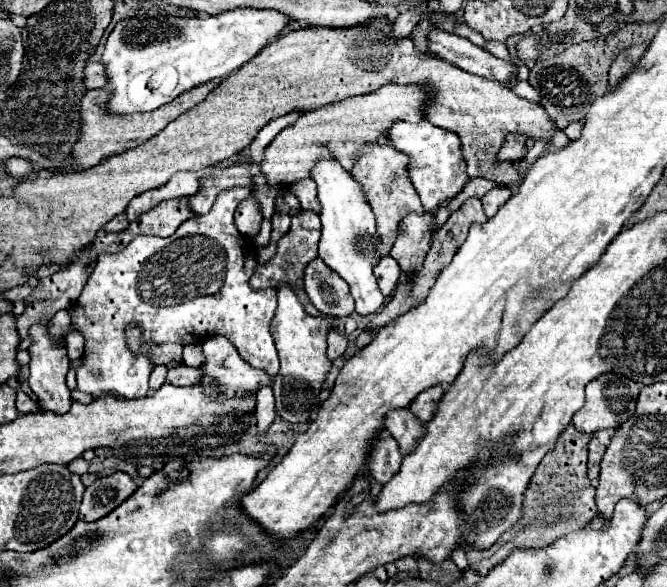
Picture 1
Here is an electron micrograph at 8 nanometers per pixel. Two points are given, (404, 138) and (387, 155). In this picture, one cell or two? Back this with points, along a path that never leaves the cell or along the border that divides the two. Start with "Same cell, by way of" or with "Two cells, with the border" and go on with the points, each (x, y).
Two cells, with the border (386, 143), (394, 146), (396, 150), (399, 150), (399, 153), (405, 154), (405, 157), (409, 158), (407, 171), (425, 211)

